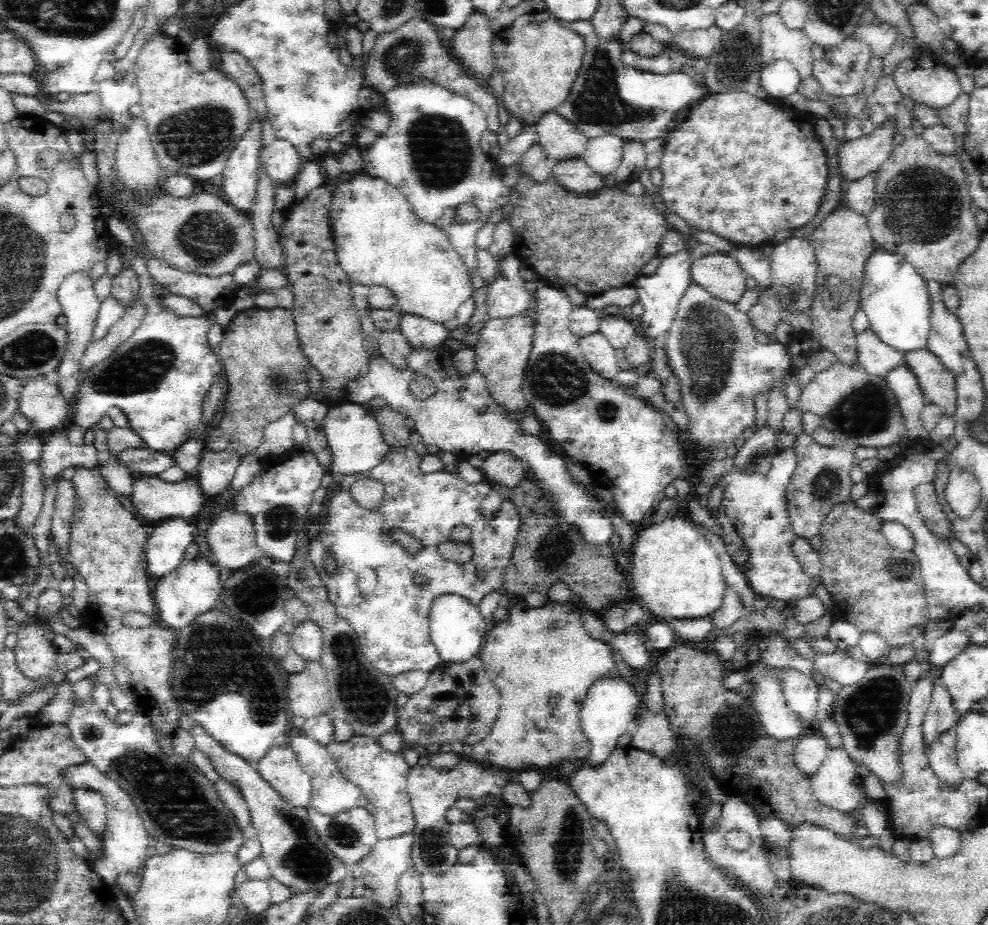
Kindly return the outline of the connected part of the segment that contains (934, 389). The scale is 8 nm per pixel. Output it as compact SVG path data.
M926 348L904 356L904 364L908 364L918 376L926 402L940 406L942 416L946 418L954 416L958 408L958 386L954 374L948 372Z

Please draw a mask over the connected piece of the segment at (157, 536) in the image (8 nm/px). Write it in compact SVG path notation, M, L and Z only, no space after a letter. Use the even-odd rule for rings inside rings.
M170 518L158 522L144 544L144 566L154 578L172 574L186 560L186 548L194 542L192 526L186 520Z

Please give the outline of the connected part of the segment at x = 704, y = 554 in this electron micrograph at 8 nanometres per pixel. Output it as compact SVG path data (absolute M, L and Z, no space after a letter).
M668 518L658 526L636 528L636 542L632 548L632 596L654 616L672 620L696 620L712 614L722 606L726 592L726 578L722 574L722 560L712 544L702 536L688 518Z

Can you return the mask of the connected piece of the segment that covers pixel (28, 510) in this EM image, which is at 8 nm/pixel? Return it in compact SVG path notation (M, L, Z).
M30 462L24 470L24 498L22 498L20 514L16 518L24 530L36 526L36 520L44 508L46 490L48 490L48 482L42 472L42 464Z

